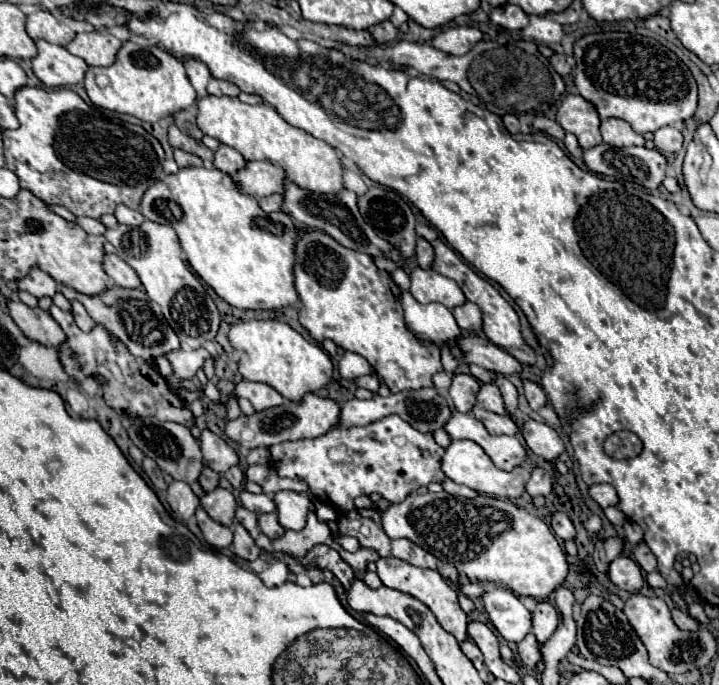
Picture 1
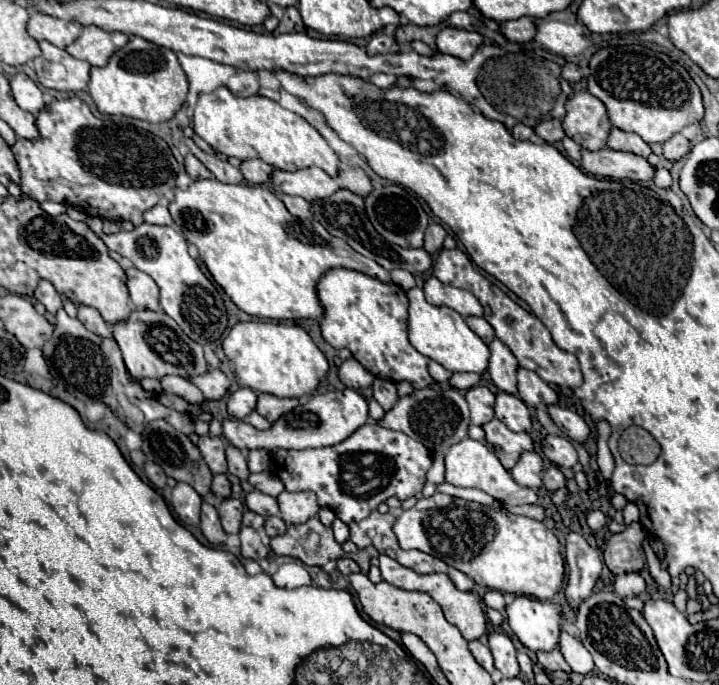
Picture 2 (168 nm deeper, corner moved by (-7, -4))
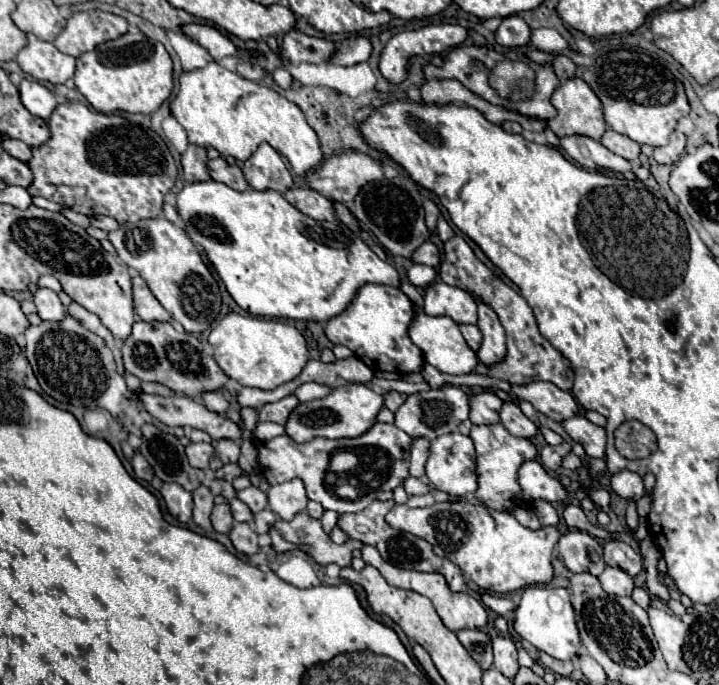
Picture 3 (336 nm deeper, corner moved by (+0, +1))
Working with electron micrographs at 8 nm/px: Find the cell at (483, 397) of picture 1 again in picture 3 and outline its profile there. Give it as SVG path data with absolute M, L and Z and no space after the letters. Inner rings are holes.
M505 401L501 411L499 411L499 417L501 417L501 423L505 425L505 429L515 435L515 437L533 437L537 433L537 425L533 421L529 421L523 411L519 409L517 403L513 401Z

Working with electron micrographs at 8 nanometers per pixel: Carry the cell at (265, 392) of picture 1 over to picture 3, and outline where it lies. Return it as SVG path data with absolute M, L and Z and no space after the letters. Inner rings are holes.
M287 395L287 397L283 397L281 401L261 405L261 407L257 409L257 413L259 413L259 419L261 419L261 421L273 421L273 423L281 423L281 425L283 425L285 419L287 419L287 415L289 415L289 411L291 411L297 403L299 403L299 401L297 401L295 395Z

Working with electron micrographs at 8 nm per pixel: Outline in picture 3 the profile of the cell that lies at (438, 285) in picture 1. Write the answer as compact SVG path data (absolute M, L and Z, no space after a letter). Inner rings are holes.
M435 281L425 287L423 299L427 315L449 315L457 323L477 323L477 303L459 287Z

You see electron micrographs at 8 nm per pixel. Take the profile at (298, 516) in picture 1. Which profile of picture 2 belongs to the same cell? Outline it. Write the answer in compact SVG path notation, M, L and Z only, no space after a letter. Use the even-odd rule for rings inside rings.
M306 490L306 492L282 492L278 498L280 504L280 518L286 524L304 524L308 518L316 516L320 506L316 500L316 494Z

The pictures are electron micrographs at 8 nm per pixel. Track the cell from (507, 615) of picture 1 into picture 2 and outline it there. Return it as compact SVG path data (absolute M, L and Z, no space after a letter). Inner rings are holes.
M516 596L506 606L508 624L518 640L532 652L558 648L562 630L562 606L528 596Z

